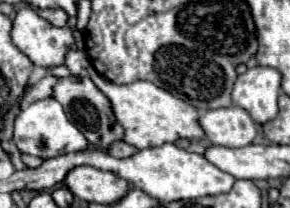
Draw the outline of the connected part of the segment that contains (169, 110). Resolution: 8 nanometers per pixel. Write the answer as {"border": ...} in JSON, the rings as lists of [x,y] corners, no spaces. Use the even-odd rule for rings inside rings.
{"border":[[[92,66],[86,68],[90,80],[98,86],[98,90],[102,90],[108,100],[110,106],[114,108],[114,116],[118,120],[118,124],[122,124],[124,128],[124,142],[136,146],[138,150],[142,148],[150,148],[150,146],[160,146],[164,142],[176,142],[178,138],[188,138],[188,140],[200,140],[204,138],[204,132],[198,124],[198,110],[190,104],[186,104],[184,100],[176,98],[174,94],[158,88],[152,82],[132,82],[132,84],[124,84],[118,86],[110,80],[106,80],[104,76],[100,76]]]}

